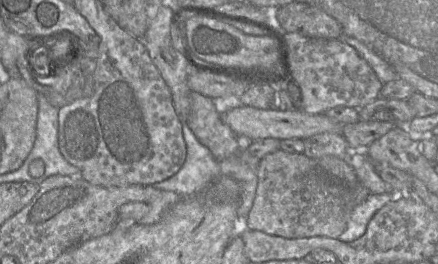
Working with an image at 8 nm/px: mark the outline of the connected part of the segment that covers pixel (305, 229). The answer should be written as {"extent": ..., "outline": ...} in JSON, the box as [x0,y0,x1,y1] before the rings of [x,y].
{"extent":[239,150,371,239],"outline":[[[277,150],[263,157],[257,169],[258,184],[253,206],[239,228],[262,231],[289,239],[329,237],[338,239],[350,214],[371,194],[362,184],[346,186],[317,162],[302,154]]]}

